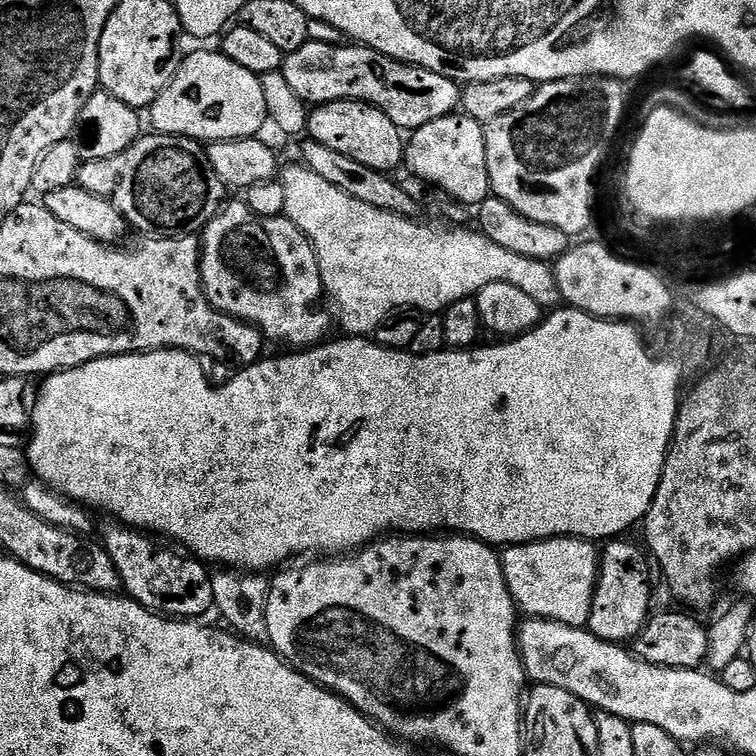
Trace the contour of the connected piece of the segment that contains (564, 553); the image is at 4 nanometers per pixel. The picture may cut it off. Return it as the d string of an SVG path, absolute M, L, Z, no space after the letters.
M556 536L552 540L535 540L529 544L509 544L500 552L500 561L502 574L506 574L506 586L514 598L517 609L525 617L553 620L571 628L587 625L596 579L600 573L600 552L593 541L582 540L578 536Z

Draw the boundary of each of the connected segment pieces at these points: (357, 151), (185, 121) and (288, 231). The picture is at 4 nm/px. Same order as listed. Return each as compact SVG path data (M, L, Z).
M339 100L313 107L308 113L306 132L311 139L322 142L322 146L330 146L330 150L338 150L338 154L358 158L358 162L379 172L395 173L395 168L399 169L404 163L405 133L397 124L390 122L382 110L357 100Z
M223 51L192 52L180 61L180 68L169 82L168 88L162 90L160 97L152 103L150 109L152 124L157 133L165 136L189 136L192 140L215 142L217 140L247 140L261 135L264 122L269 119L266 97L263 93L261 77L250 70L238 66L238 62L230 62Z
M244 202L232 203L225 203L202 233L200 281L206 298L218 311L236 320L245 320L260 329L260 333L269 341L289 344L289 349L303 350L327 341L328 331L334 328L334 316L326 307L326 293L322 274L318 270L318 258L306 234L285 215L260 217Z

